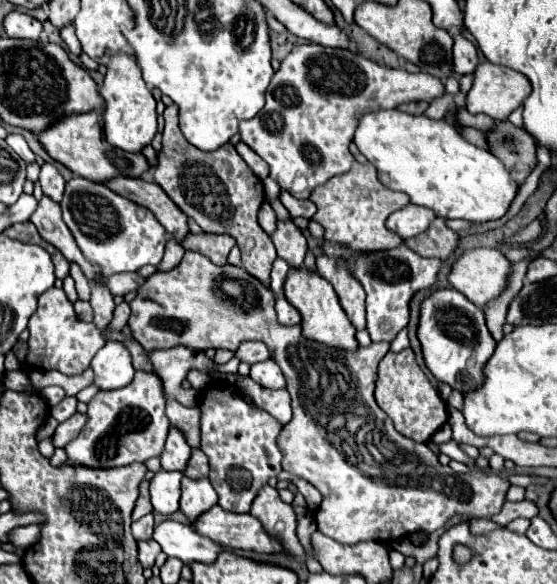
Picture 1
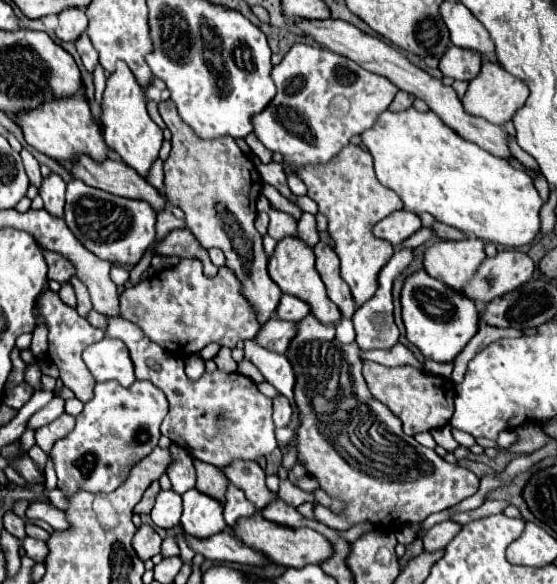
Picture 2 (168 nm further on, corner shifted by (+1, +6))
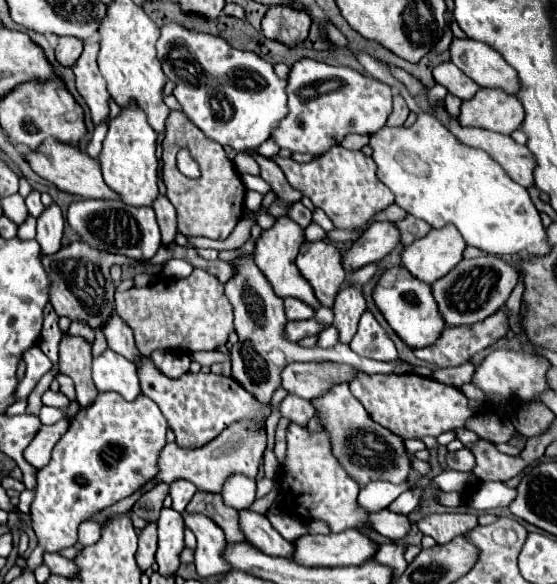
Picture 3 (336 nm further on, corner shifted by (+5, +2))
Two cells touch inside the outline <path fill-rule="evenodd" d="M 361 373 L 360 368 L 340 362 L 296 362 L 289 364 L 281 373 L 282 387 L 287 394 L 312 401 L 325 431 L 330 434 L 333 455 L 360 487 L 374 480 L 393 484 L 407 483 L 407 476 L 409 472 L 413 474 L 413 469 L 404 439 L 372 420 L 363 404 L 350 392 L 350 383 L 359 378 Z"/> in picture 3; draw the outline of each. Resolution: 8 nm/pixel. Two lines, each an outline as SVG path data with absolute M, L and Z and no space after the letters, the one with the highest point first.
M296 362L289 364L281 373L282 387L287 394L312 401L320 399L336 385L350 385L361 373L360 368L340 362Z
M339 384L320 399L312 400L324 429L330 434L333 455L349 476L355 478L359 486L366 486L374 480L393 484L407 483L409 472L413 474L410 455L404 446L404 439L383 428L372 420L363 404L350 392L350 385Z

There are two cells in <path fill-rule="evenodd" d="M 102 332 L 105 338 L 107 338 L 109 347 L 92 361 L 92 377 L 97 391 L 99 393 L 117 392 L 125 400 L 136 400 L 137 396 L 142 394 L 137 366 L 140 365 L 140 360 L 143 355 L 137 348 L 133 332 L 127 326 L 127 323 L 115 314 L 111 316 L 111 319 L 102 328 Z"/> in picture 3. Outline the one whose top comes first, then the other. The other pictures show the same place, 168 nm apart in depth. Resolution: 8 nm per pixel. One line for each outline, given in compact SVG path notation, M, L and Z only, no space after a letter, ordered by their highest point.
M114 314L102 328L102 332L107 338L110 350L113 350L117 355L124 356L129 363L133 363L135 366L140 365L143 355L137 348L131 328L127 326L123 319Z
M110 348L93 359L92 377L99 393L117 392L128 401L142 394L137 366Z

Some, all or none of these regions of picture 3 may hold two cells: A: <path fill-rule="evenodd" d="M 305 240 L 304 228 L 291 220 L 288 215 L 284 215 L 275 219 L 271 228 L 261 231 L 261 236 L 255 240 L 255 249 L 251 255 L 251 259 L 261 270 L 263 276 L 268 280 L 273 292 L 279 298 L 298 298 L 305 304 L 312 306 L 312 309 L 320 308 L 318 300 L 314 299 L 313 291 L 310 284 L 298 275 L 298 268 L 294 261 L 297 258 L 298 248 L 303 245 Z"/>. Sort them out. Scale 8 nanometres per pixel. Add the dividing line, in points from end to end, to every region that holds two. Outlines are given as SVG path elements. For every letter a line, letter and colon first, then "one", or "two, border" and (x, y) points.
A: one

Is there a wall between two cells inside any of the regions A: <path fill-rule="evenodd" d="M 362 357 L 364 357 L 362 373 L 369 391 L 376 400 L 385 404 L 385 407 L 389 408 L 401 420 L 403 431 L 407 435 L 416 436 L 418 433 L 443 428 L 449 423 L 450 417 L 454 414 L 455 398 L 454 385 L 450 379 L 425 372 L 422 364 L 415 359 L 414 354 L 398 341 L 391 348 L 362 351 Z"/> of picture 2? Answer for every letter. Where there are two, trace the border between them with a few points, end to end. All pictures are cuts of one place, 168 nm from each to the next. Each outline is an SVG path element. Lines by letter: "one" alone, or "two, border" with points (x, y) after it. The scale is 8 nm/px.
A: two, border (364, 361), (368, 359), (389, 366), (409, 363), (421, 367)

